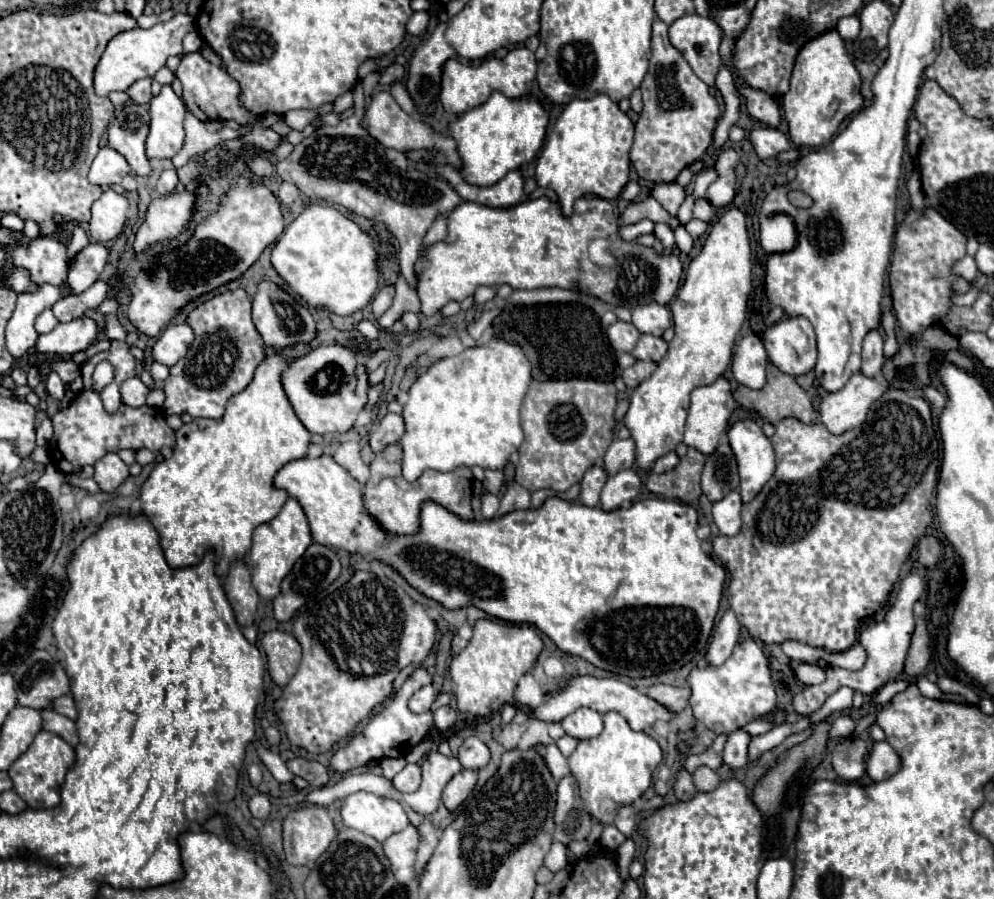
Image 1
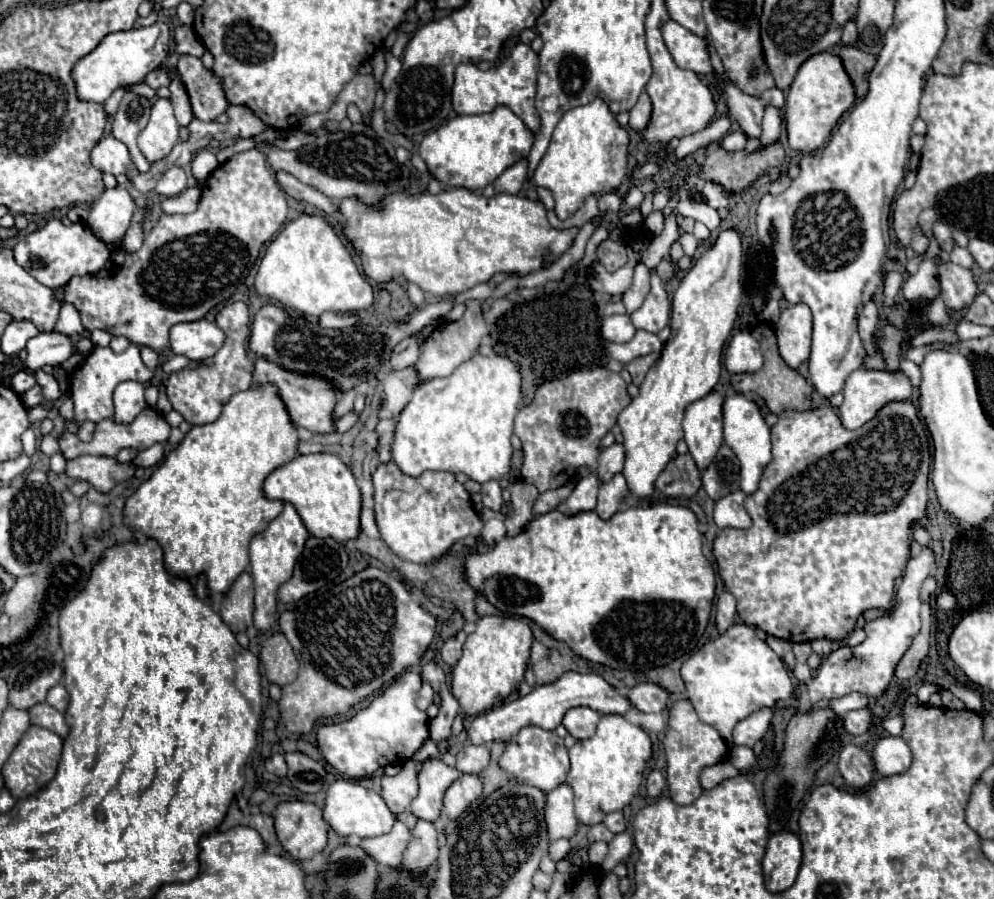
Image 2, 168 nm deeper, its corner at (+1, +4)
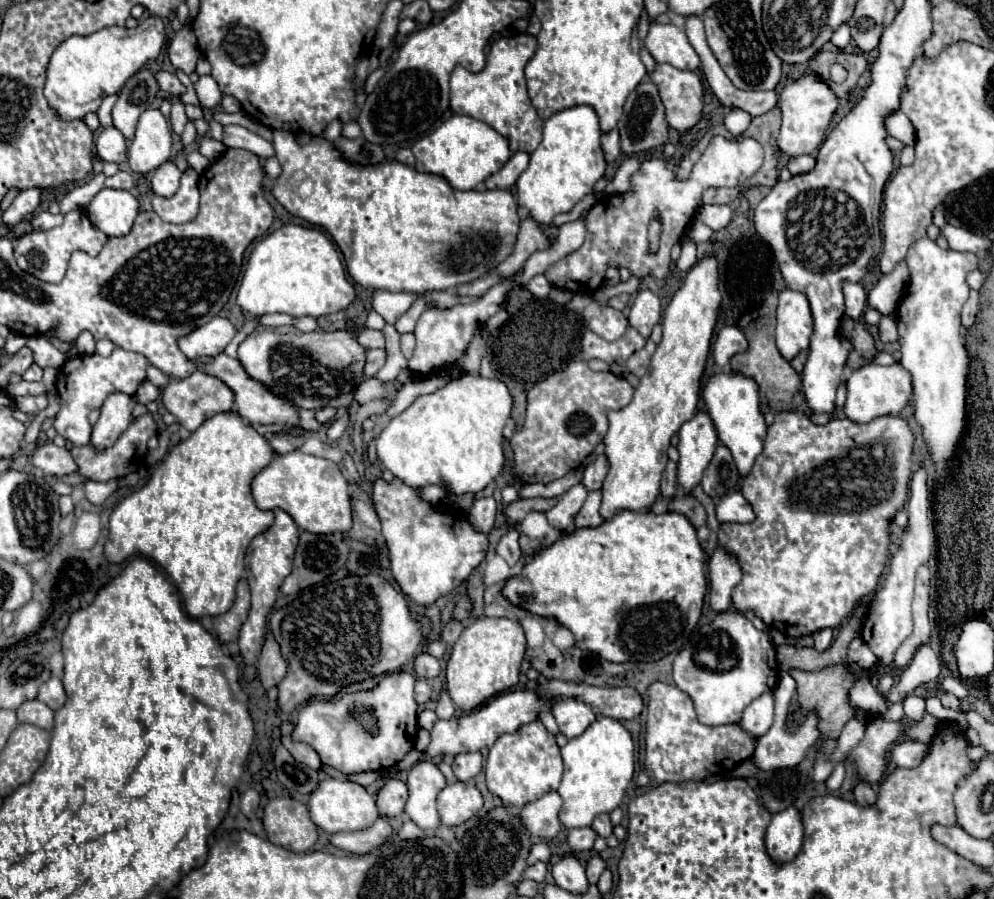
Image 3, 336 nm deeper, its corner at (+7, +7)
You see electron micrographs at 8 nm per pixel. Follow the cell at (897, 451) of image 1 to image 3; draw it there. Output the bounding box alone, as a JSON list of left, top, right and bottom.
[718,412,914,638]

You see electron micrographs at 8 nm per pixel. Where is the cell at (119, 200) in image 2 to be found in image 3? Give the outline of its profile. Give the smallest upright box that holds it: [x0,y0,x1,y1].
[86,188,140,236]

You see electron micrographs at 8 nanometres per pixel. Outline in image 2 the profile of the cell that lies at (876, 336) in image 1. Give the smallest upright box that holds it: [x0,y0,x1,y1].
[858,301,878,355]

